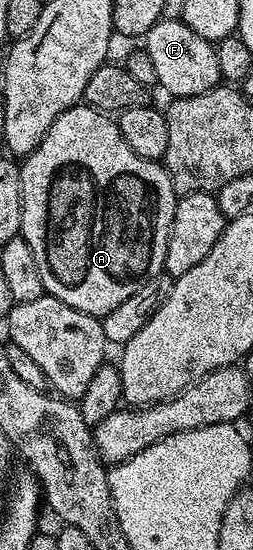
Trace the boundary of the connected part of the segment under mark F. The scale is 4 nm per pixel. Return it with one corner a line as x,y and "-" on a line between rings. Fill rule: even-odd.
165,17
157,22
144,36
143,49
154,62
158,86
162,86
174,98
197,96
213,91
222,80
214,44
199,37
197,33
192,33
178,18

